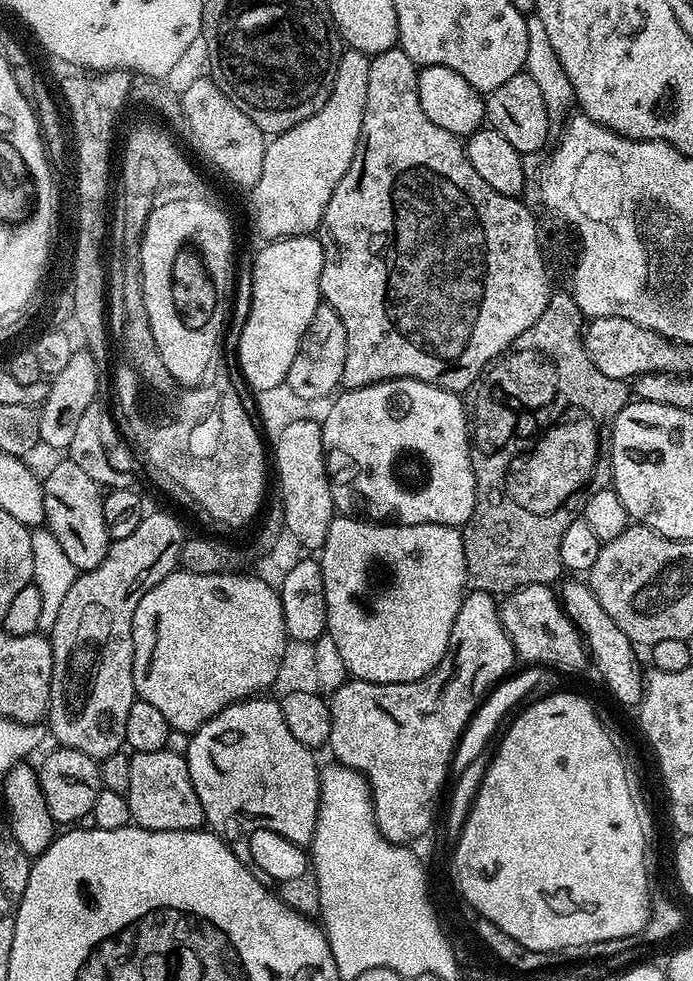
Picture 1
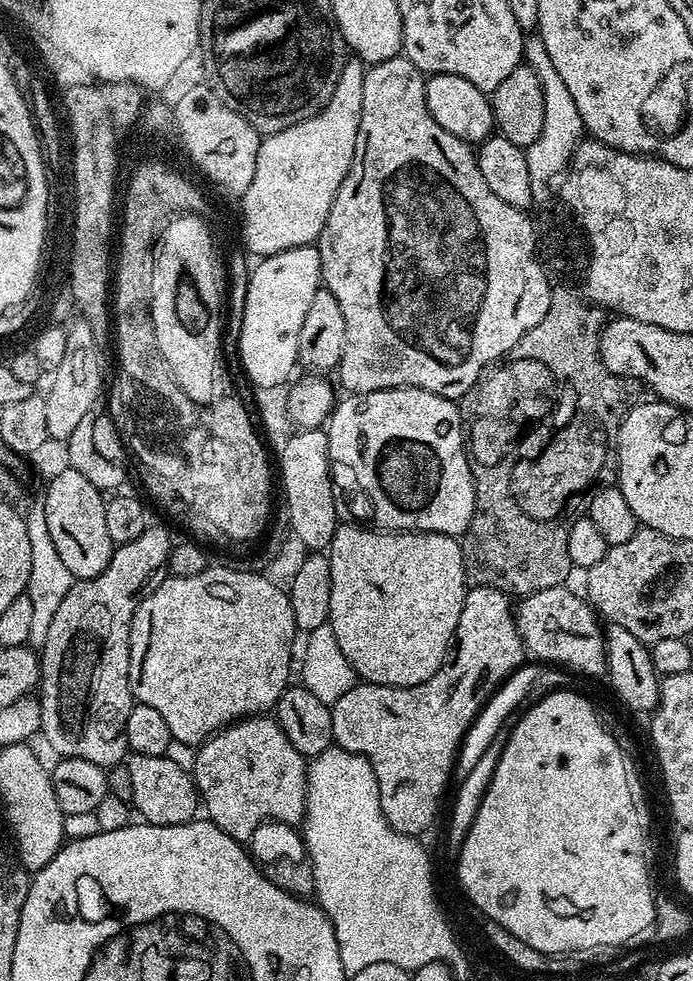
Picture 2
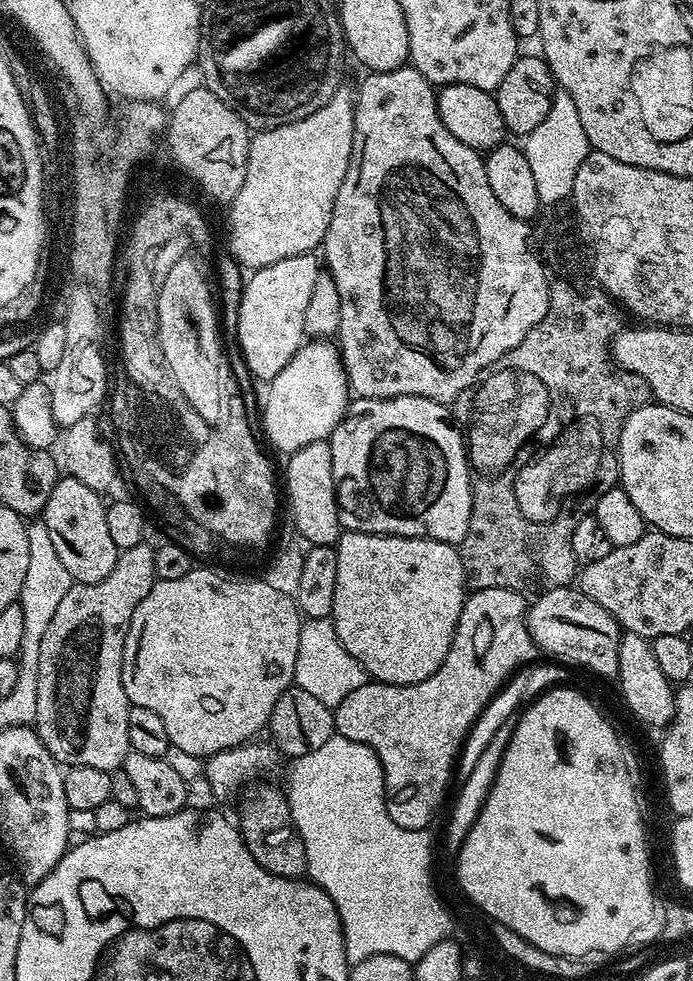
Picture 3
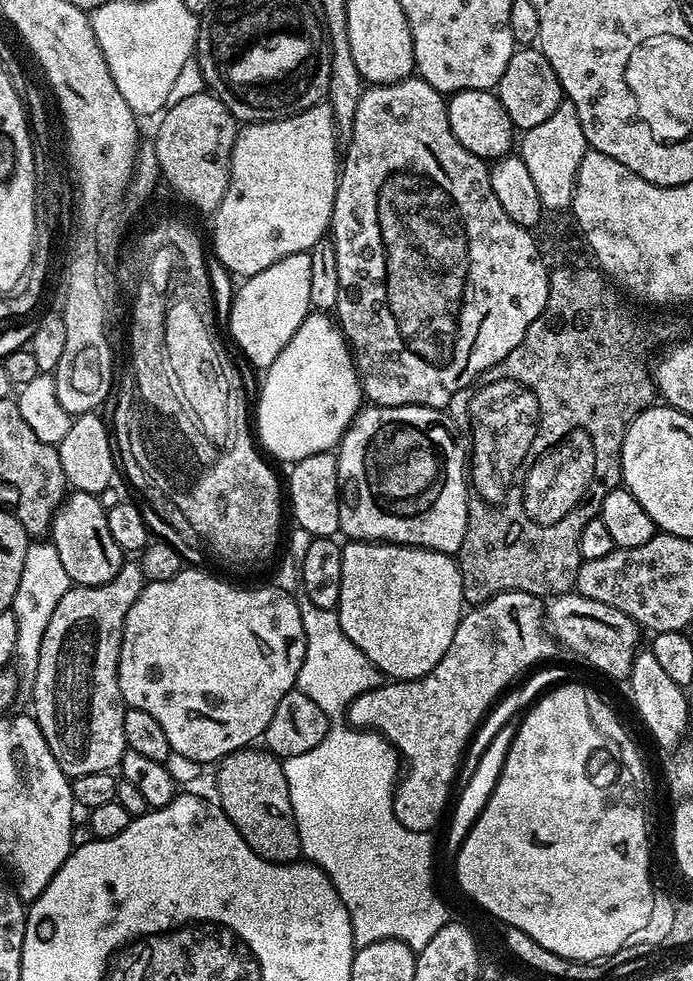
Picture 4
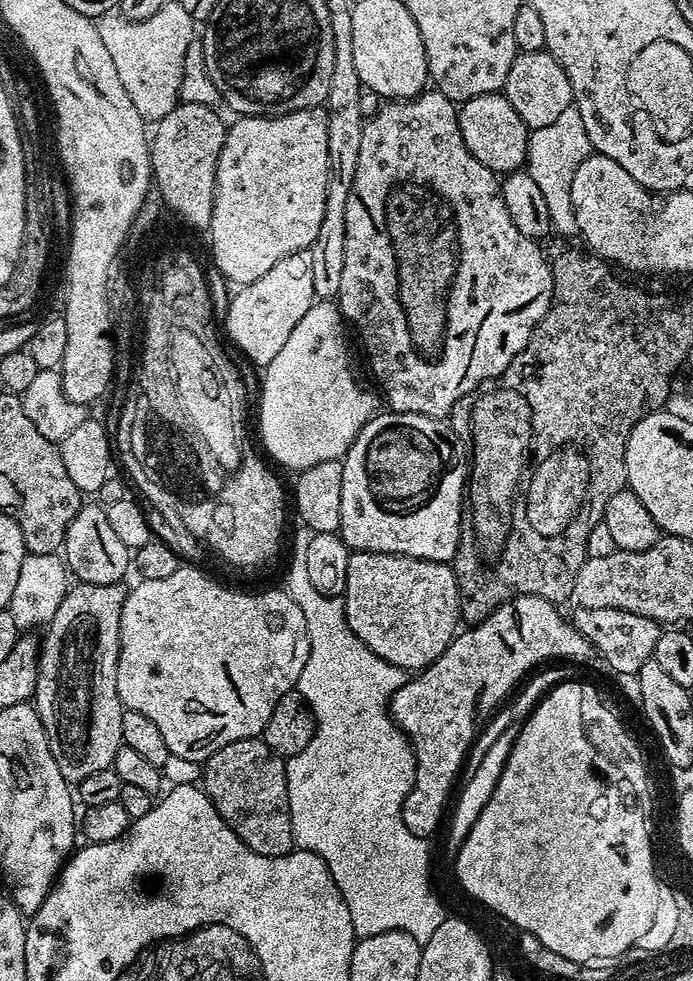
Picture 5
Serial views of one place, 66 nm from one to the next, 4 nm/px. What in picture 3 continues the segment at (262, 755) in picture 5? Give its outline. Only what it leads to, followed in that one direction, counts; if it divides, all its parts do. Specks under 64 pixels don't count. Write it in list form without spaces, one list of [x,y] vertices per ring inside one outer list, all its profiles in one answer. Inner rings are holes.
[[[260,782],[247,789],[248,797],[240,804],[240,835],[243,836],[250,854],[254,854],[257,862],[270,870],[270,874],[294,880],[307,873],[306,846],[302,846],[302,838],[292,821],[287,795],[268,783]]]

